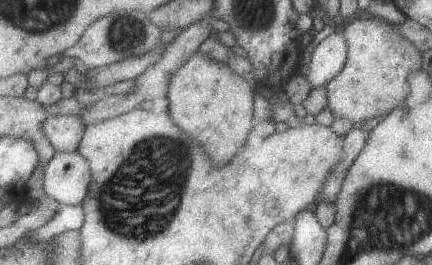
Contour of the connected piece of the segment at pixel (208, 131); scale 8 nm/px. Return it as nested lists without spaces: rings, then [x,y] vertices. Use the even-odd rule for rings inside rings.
[[[201,53],[191,60],[172,78],[170,86],[170,112],[176,123],[200,143],[216,166],[227,166],[244,151],[250,133],[256,124],[257,92],[246,76],[238,75],[230,63],[216,63]]]

